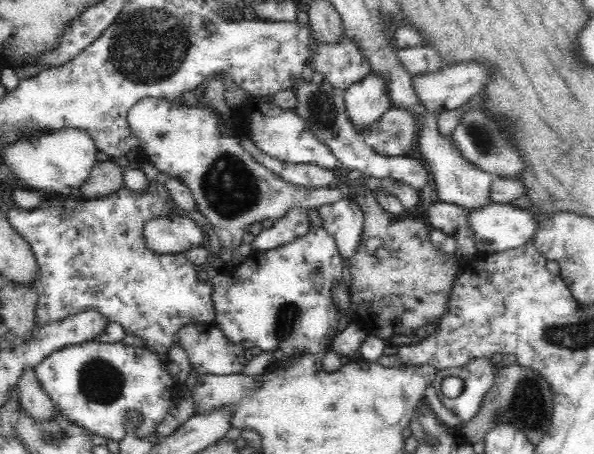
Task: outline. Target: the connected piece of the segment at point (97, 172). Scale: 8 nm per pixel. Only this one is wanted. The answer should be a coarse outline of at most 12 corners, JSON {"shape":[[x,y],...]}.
{"shape":[[111,159],[95,163],[78,187],[94,200],[124,187],[123,170]]}

